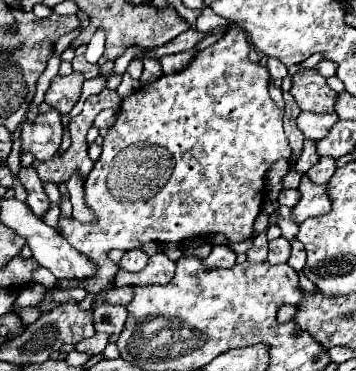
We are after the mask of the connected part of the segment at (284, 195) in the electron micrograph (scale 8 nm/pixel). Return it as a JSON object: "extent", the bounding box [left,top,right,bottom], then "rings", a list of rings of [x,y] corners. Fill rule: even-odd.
{"extent":[277,190,301,208],"rings":[[[281,190],[277,202],[279,202],[279,204],[285,204],[285,206],[289,206],[289,208],[293,208],[293,206],[297,204],[297,198],[301,198],[299,190]]]}

